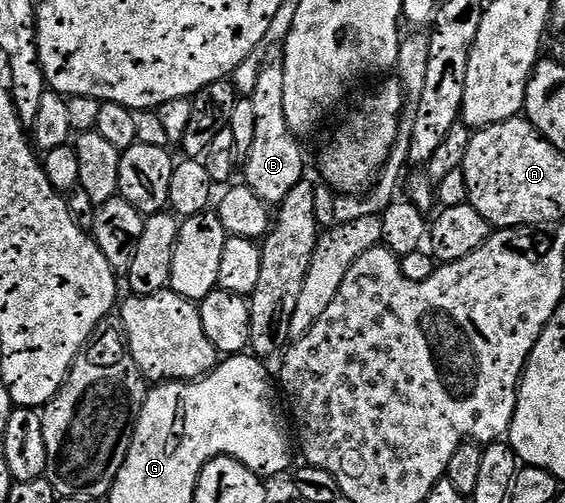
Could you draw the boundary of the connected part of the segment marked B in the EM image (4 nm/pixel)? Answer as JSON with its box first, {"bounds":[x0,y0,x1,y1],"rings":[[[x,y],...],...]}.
{"bounds":[244,62,305,205],"rings":[[[280,62],[262,66],[257,73],[251,100],[255,107],[255,139],[244,160],[244,182],[266,205],[279,205],[295,185],[305,178],[305,159],[301,156],[298,136],[287,125],[287,113],[283,113],[283,73]]]}

